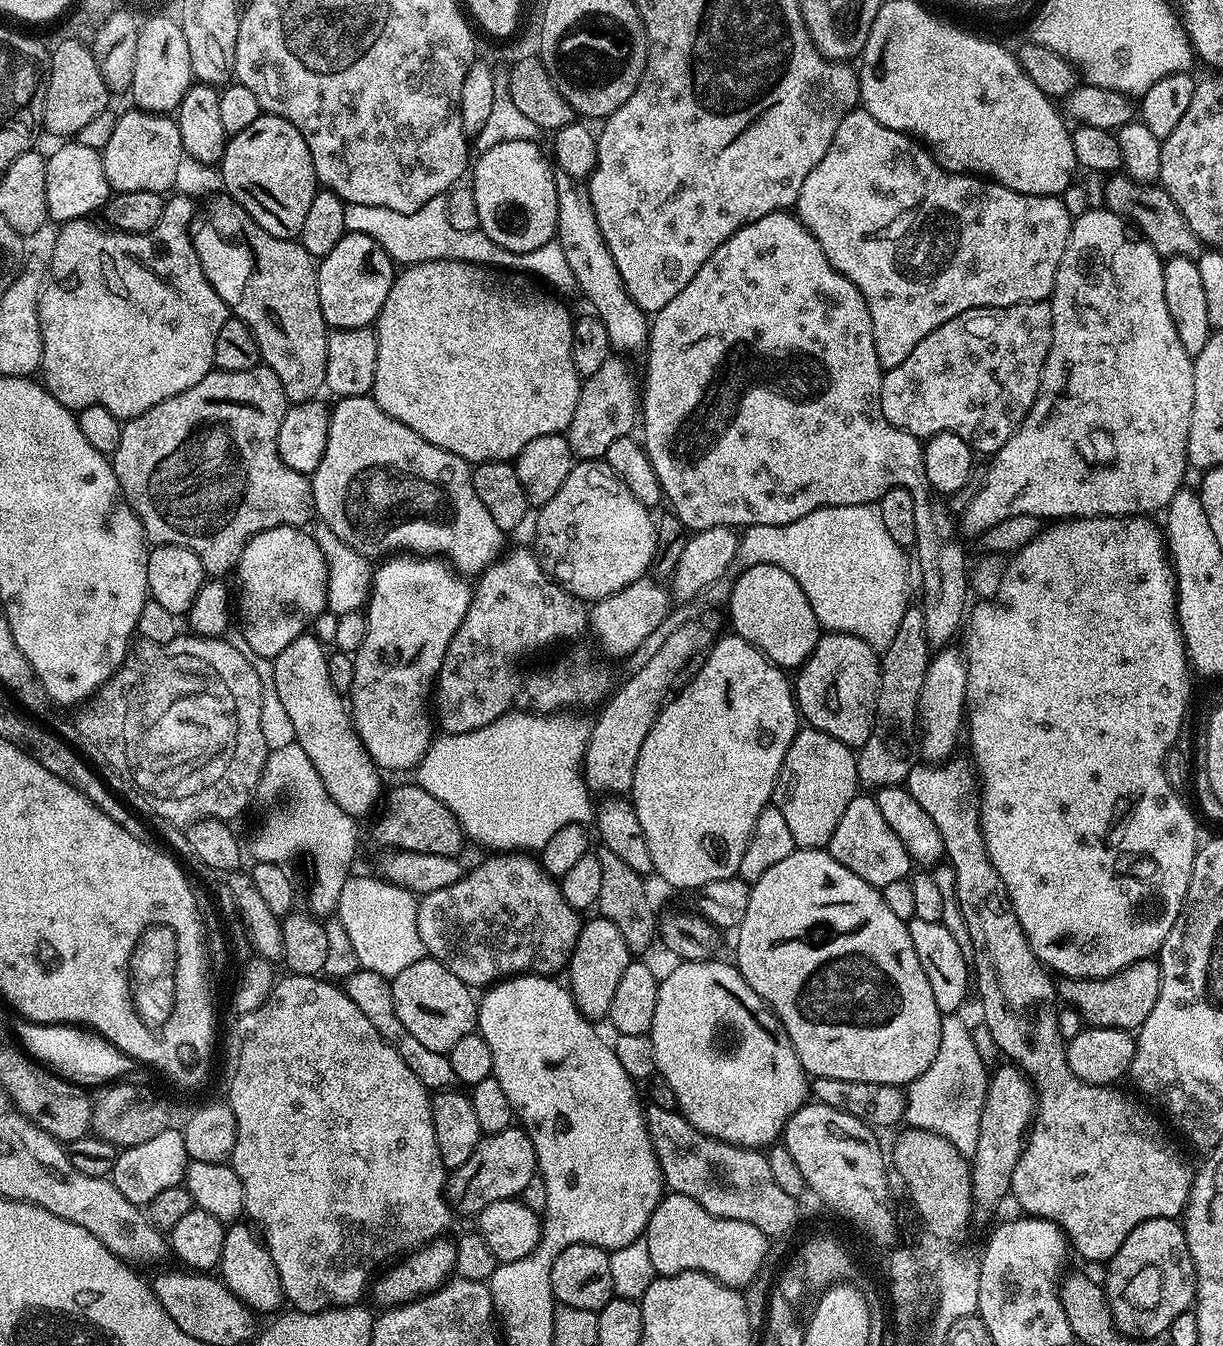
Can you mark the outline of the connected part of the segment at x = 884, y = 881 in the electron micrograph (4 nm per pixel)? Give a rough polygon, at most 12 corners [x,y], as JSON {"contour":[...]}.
{"contour":[[871,795],[838,818],[826,850],[881,890],[912,855]]}

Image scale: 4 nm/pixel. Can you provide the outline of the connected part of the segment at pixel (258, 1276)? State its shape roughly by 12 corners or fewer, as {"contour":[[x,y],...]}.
{"contour":[[247,1223],[225,1231],[218,1272],[254,1312],[285,1307],[282,1278]]}

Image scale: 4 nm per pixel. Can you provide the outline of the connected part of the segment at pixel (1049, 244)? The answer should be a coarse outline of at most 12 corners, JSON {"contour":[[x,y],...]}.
{"contour":[[863,107],[795,215],[881,369],[1047,301],[1060,196],[947,172]]}

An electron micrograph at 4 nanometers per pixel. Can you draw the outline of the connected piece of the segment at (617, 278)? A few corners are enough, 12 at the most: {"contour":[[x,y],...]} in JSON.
{"contour":[[554,171],[555,240],[613,349],[643,349],[649,317],[624,289],[587,183]]}

